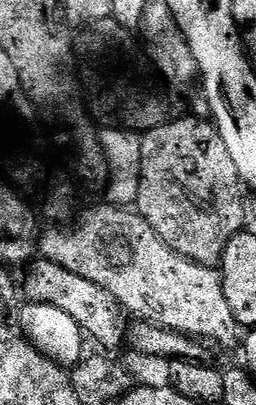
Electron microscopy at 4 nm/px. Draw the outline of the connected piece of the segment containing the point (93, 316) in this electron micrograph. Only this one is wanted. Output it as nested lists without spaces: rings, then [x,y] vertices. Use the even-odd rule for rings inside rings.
[[[43,258],[33,259],[27,265],[26,271],[28,273],[24,276],[24,282],[22,280],[22,295],[25,301],[56,306],[63,313],[70,314],[83,335],[88,338],[93,336],[104,347],[101,349],[112,350],[108,348],[118,347],[123,340],[125,343],[130,324],[124,308],[118,302],[118,298],[110,294],[110,290],[102,290],[98,282],[90,282],[90,278],[81,278],[80,275],[66,270],[66,266],[58,266]]]

